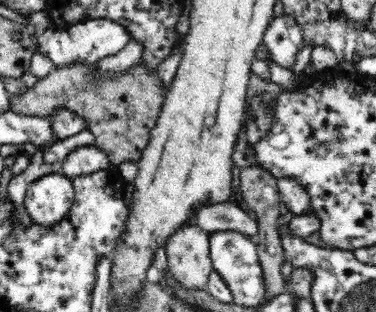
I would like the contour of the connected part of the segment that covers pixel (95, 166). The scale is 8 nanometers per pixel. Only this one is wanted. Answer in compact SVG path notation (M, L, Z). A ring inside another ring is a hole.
M78 147L64 159L62 174L74 178L80 177L80 175L90 175L90 173L96 173L96 171L116 171L117 167L108 159L104 151L101 151L98 147Z

